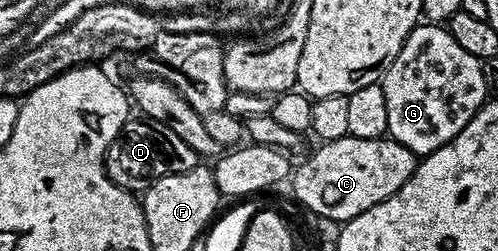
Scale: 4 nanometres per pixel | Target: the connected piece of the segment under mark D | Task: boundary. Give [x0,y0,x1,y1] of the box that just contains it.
[107,119,201,194]

